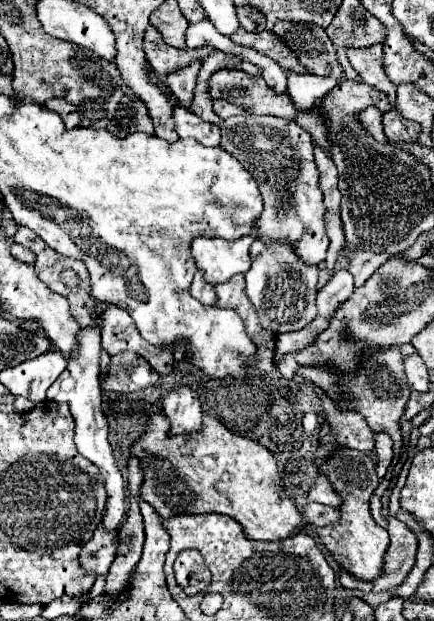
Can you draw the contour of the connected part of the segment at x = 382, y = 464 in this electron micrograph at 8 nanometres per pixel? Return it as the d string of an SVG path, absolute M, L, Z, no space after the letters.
M384 432L376 434L376 456L376 473L379 479L383 479L393 459L392 439Z

